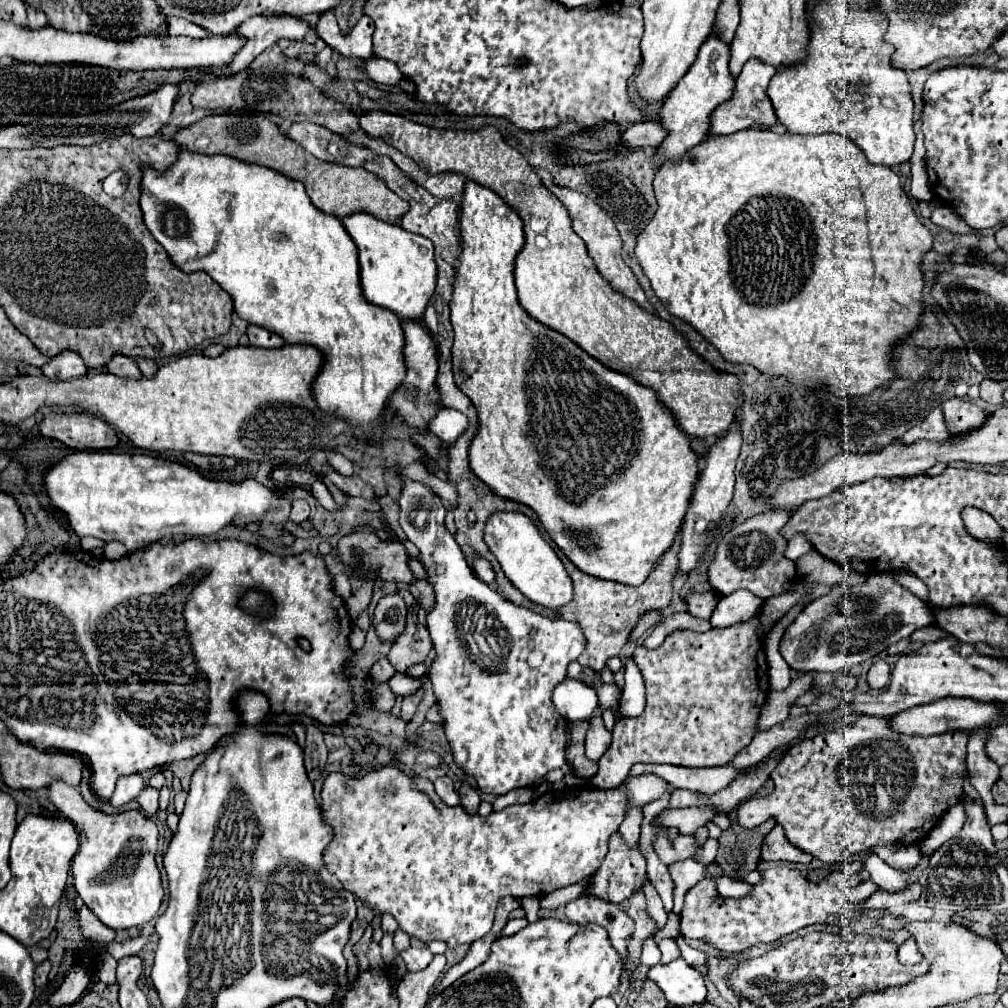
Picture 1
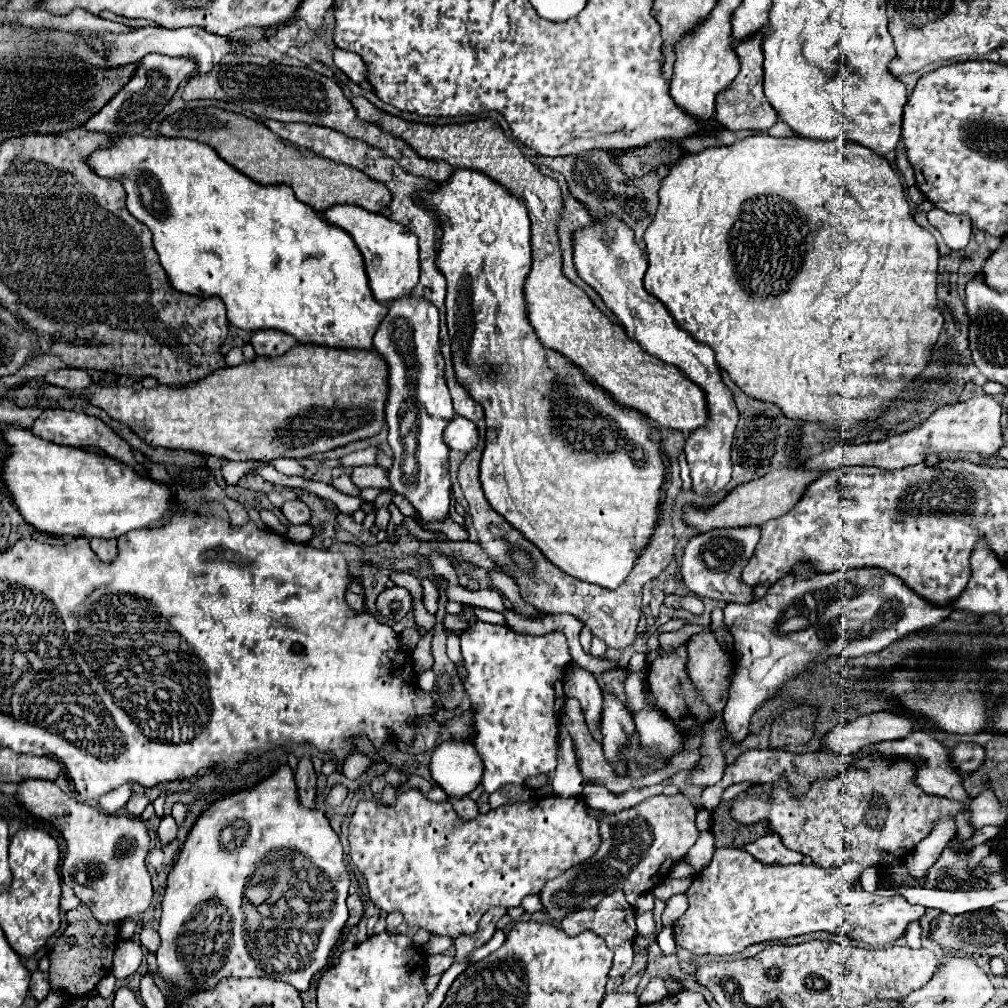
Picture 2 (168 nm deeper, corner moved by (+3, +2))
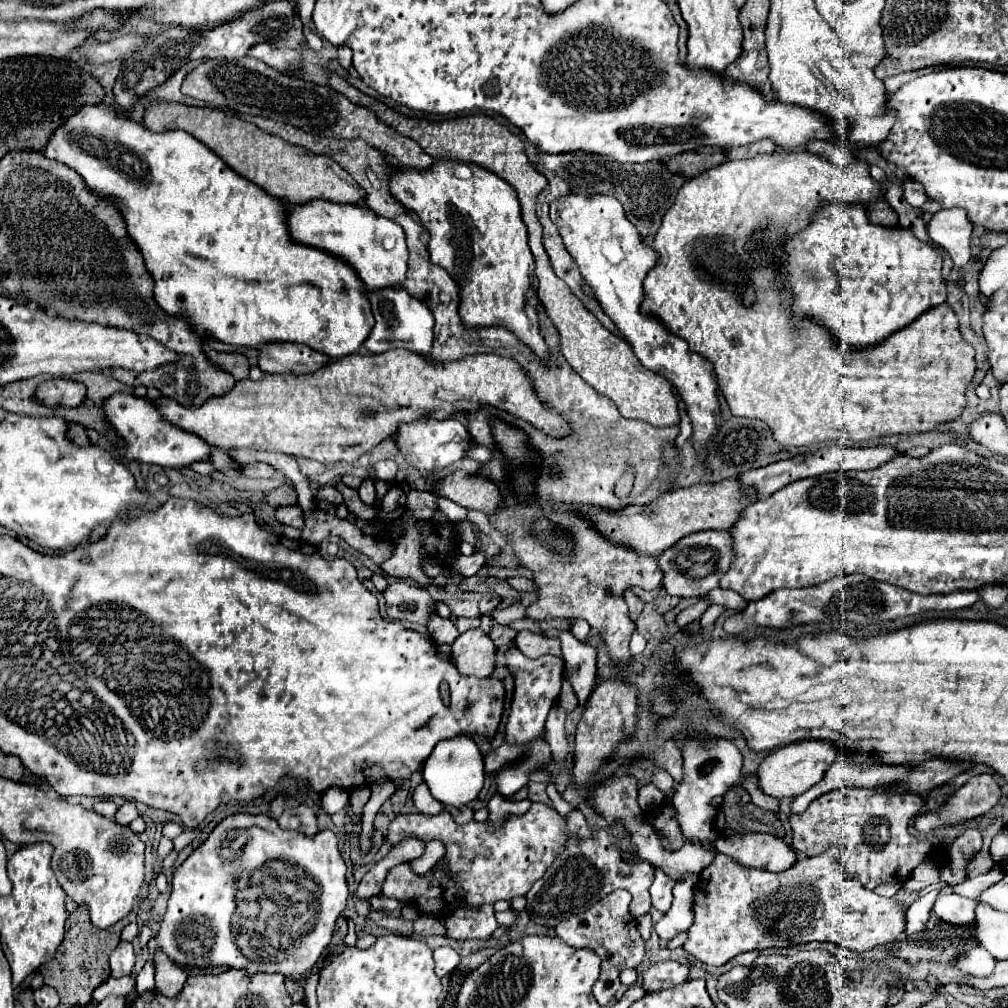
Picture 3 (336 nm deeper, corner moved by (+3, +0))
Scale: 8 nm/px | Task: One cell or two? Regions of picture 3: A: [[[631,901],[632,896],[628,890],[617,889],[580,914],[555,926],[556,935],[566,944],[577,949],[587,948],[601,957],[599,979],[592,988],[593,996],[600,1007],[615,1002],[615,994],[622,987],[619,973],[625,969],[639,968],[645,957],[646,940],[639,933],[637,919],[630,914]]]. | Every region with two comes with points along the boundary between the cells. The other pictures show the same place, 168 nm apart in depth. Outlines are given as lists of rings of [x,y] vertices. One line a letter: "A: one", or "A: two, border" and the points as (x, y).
A: one

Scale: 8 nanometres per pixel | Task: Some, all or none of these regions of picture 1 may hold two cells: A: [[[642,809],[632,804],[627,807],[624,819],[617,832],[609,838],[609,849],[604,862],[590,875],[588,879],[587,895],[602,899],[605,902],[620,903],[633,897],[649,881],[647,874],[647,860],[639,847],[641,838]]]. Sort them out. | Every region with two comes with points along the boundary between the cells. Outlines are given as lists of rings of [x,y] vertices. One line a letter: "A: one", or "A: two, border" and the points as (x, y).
A: two, border (617, 832), (629, 846), (638, 843)

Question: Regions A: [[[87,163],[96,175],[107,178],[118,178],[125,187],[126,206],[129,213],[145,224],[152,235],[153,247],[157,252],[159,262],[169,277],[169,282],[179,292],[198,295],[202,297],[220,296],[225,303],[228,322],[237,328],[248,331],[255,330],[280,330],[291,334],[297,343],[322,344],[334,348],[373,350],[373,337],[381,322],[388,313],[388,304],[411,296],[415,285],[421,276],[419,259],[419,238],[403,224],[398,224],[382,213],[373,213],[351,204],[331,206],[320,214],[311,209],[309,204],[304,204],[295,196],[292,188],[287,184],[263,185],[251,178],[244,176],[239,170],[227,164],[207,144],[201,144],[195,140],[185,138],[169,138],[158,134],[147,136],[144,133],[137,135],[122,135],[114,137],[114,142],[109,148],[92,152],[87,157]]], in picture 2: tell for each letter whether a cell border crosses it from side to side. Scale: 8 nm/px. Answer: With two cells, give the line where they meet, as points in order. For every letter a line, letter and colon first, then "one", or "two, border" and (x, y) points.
A: two, border (321, 214), (341, 227), (351, 238), (361, 254), (368, 288), (378, 301), (387, 305)

